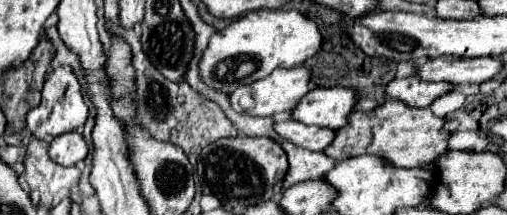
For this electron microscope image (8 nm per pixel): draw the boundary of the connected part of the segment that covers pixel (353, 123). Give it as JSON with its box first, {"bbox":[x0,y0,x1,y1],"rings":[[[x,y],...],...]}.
{"bbox":[325,101,449,167],"rings":[[[385,101],[377,109],[365,113],[365,111],[353,111],[349,117],[349,123],[337,131],[335,141],[331,149],[325,149],[329,157],[335,161],[357,157],[357,155],[379,155],[385,161],[399,165],[399,167],[423,167],[429,163],[435,163],[443,153],[449,149],[449,137],[445,129],[445,119],[435,117],[429,107],[409,107],[403,101]]]}

